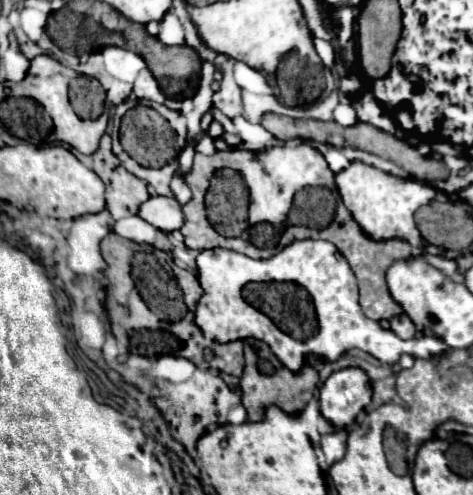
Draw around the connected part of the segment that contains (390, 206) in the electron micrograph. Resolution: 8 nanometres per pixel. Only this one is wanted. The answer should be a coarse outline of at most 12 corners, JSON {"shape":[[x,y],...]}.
{"shape":[[364,162],[336,174],[336,188],[372,240],[426,246],[414,212],[432,186]]}

